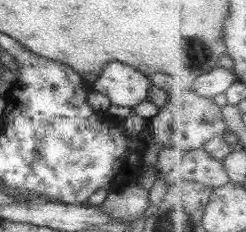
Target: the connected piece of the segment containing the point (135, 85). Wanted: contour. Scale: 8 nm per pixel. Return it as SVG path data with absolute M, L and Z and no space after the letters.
M109 62L93 81L93 90L105 94L111 106L146 111L149 84L149 77L133 67L120 62Z

